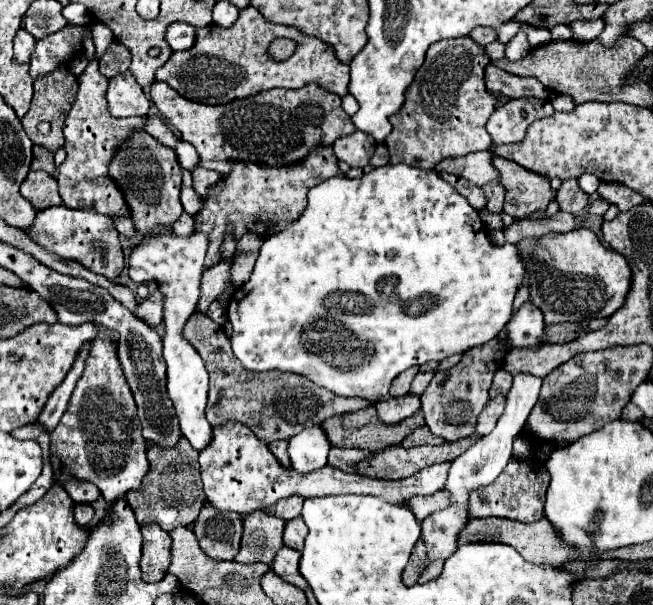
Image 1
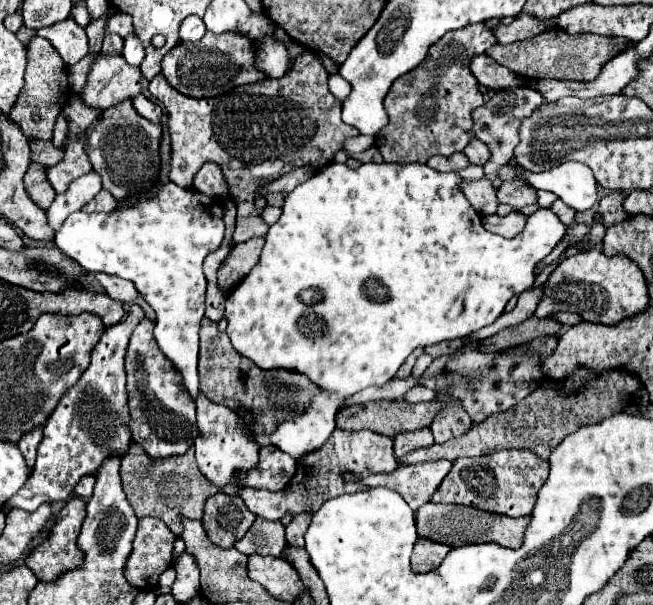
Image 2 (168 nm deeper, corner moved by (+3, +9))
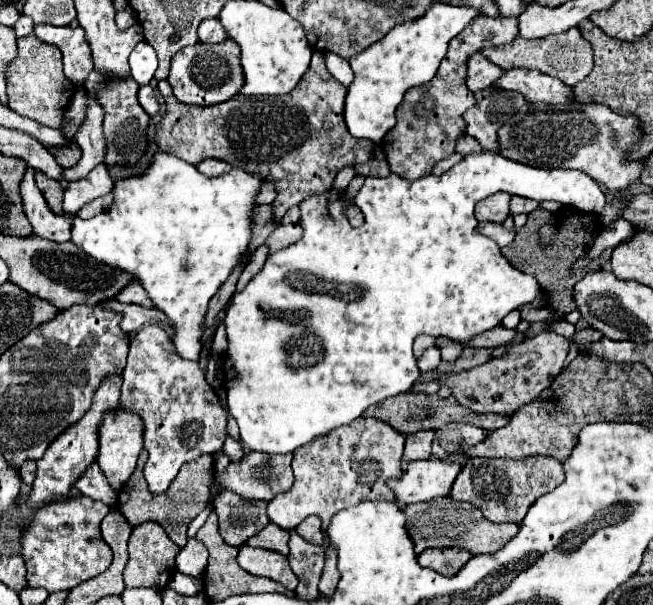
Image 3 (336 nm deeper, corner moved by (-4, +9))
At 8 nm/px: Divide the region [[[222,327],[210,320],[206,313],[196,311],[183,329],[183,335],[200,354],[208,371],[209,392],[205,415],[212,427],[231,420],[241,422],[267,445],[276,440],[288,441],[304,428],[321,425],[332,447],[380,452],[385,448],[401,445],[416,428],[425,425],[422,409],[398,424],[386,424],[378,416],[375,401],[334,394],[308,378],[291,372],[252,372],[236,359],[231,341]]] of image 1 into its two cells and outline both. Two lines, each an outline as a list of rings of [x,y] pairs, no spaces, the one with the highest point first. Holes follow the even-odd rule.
[[[196,311],[183,329],[183,335],[200,354],[208,371],[209,392],[205,415],[212,427],[221,426],[231,420],[241,422],[267,445],[276,440],[288,441],[304,428],[322,425],[333,416],[348,415],[375,405],[375,401],[334,394],[308,378],[291,372],[252,372],[244,368],[236,359],[231,341],[222,327],[210,320],[206,313]]]
[[[370,405],[363,408],[362,411],[328,418],[323,422],[321,428],[326,433],[332,447],[359,448],[380,452],[381,450],[385,450],[385,448],[401,445],[405,438],[411,436],[412,432],[416,431],[416,428],[423,427],[424,425],[425,415],[422,409],[409,418],[402,420],[402,422],[398,422],[398,424],[386,424],[380,420],[375,405]]]

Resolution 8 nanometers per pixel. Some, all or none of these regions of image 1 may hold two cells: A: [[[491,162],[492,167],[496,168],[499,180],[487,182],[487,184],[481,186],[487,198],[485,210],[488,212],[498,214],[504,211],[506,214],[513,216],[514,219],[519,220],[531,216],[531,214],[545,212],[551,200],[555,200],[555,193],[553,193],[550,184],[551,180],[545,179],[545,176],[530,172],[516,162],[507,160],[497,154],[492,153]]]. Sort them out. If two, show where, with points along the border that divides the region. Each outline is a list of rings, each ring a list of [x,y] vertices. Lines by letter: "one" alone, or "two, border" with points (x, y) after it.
A: two, border (498, 180), (505, 189), (502, 203), (503, 210)

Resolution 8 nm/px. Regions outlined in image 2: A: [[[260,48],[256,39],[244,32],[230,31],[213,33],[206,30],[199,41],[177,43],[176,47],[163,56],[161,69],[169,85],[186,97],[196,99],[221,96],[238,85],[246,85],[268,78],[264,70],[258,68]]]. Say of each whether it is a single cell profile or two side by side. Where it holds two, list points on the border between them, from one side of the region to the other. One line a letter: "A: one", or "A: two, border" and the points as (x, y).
A: one

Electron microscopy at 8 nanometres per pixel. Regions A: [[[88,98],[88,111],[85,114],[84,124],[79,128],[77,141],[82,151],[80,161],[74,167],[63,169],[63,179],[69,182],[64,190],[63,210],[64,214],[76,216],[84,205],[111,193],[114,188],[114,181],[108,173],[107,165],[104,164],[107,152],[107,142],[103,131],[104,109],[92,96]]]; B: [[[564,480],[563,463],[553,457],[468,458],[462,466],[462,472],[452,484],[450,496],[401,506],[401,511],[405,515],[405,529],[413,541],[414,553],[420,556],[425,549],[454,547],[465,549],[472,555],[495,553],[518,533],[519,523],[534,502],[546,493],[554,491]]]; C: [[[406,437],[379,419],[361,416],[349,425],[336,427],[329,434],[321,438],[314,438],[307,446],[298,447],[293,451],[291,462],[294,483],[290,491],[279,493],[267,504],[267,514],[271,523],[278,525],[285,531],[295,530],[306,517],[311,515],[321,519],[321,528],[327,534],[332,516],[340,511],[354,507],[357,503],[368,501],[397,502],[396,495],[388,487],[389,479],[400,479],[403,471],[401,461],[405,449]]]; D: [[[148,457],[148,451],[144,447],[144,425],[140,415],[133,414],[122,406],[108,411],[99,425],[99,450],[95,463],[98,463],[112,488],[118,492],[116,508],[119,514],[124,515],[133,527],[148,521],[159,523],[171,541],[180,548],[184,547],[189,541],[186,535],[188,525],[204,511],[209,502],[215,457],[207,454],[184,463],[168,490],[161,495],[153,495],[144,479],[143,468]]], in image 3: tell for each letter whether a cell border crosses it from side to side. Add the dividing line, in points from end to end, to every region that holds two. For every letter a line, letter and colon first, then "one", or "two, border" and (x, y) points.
A: two, border (103, 164), (100, 162), (83, 177), (69, 183)
B: two, border (448, 496), (473, 504), (486, 518), (493, 522), (516, 522), (518, 524)
C: one
D: two, border (144, 447), (137, 456), (137, 461), (131, 475), (118, 492)

